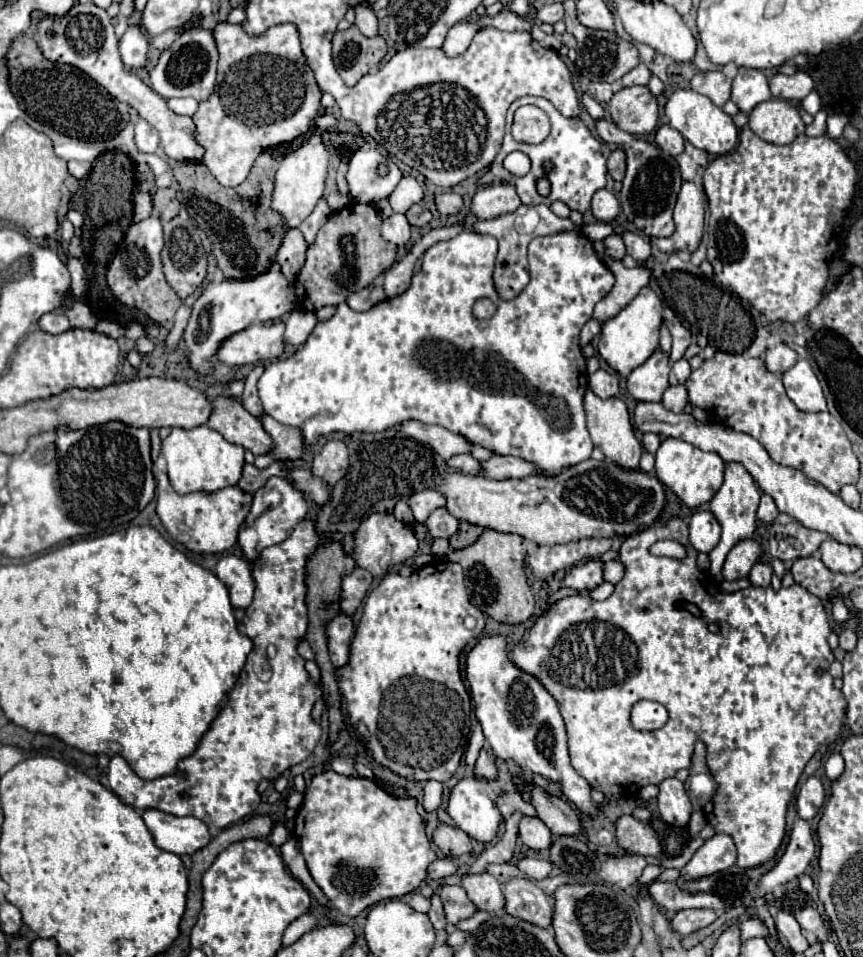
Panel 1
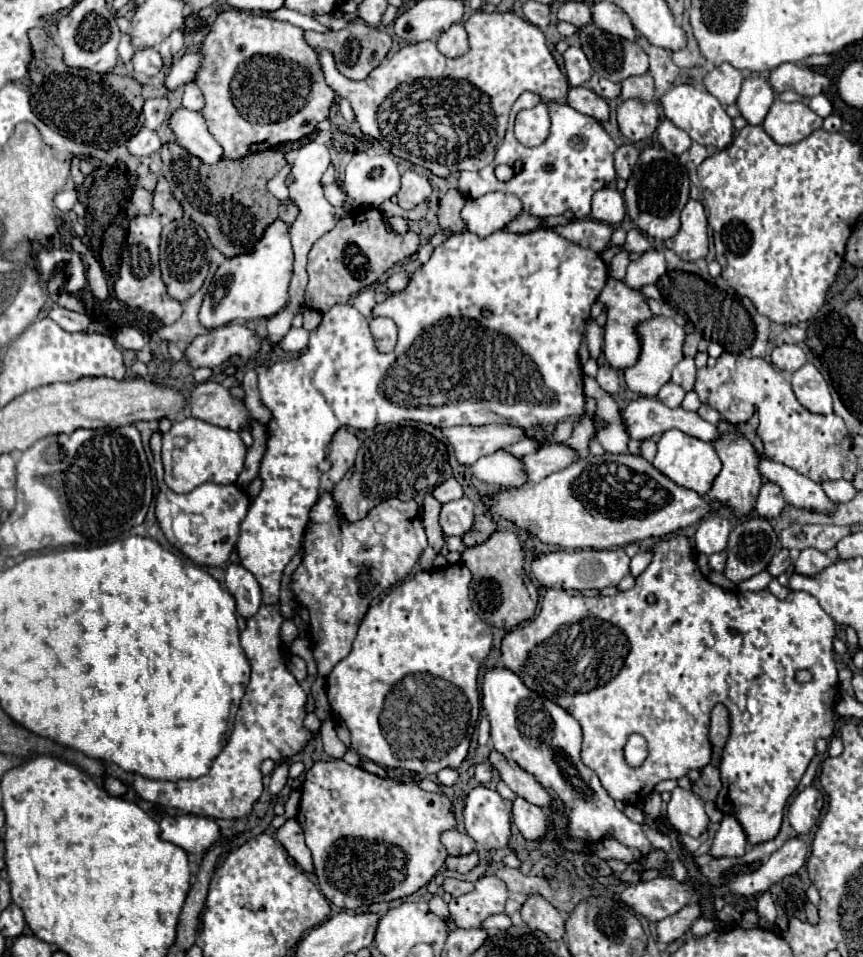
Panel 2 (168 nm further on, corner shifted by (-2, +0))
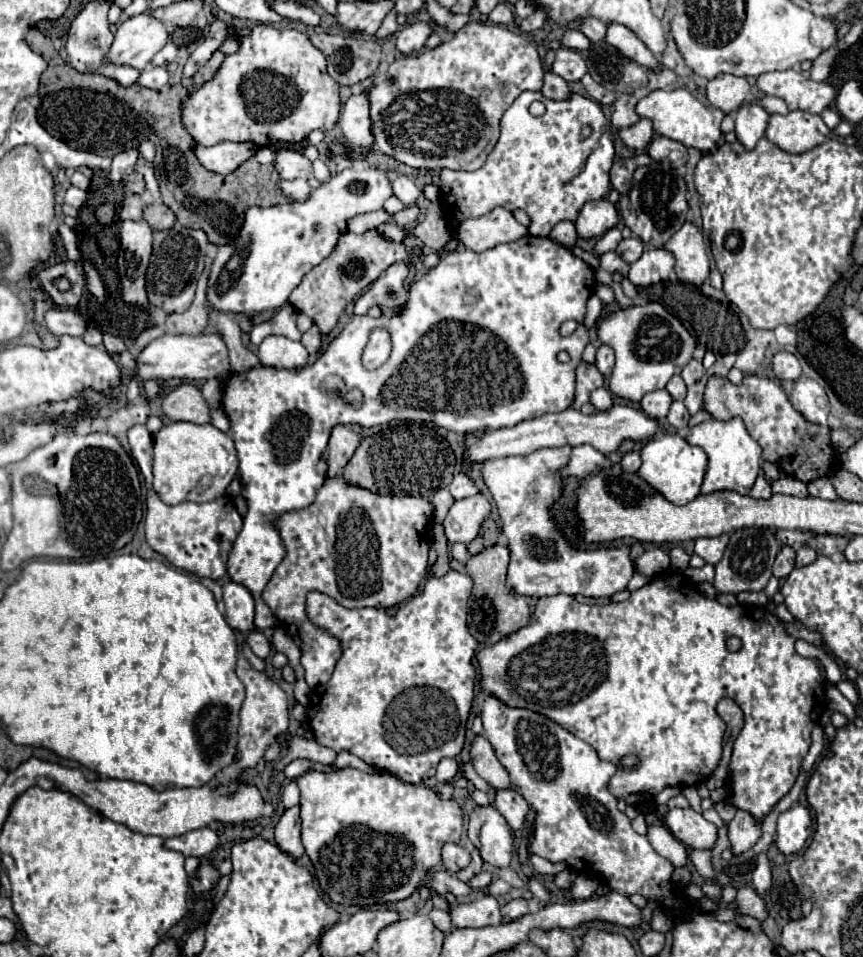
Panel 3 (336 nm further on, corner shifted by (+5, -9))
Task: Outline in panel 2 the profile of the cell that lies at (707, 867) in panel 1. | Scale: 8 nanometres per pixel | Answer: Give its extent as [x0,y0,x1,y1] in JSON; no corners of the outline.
[710,816,748,858]

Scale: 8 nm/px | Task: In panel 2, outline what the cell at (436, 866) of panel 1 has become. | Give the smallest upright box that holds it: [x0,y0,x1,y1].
[446,852,478,874]

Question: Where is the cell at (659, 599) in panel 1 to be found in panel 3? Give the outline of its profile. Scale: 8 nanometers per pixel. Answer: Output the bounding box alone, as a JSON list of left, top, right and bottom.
[477,573,827,821]

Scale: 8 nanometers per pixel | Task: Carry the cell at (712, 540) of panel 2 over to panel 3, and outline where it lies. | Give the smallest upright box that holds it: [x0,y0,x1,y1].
[695,535,729,565]

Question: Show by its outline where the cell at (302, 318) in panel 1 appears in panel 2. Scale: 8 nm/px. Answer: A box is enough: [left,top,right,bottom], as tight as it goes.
[278,328,310,352]

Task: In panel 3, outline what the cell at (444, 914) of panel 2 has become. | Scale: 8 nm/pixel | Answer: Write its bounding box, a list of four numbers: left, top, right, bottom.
[429,909,451,933]

